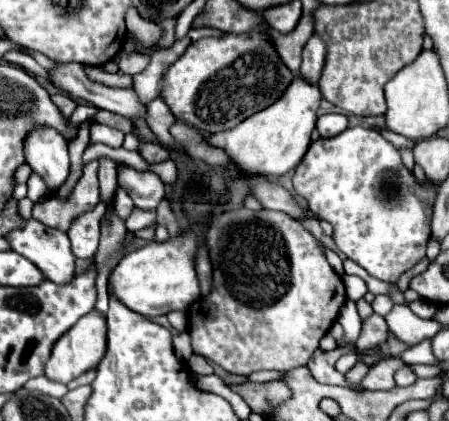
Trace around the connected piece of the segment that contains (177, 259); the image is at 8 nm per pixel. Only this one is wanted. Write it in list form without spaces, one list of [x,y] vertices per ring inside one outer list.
[[[190,228],[184,236],[168,242],[150,242],[144,248],[126,254],[108,278],[108,292],[116,296],[126,308],[146,318],[168,314],[170,310],[186,312],[188,306],[200,296],[200,286],[194,270],[194,252],[200,228]]]

